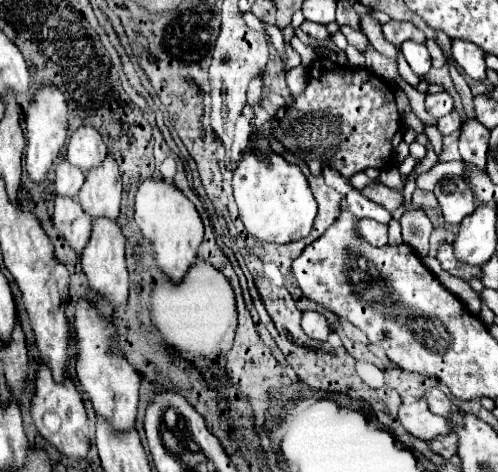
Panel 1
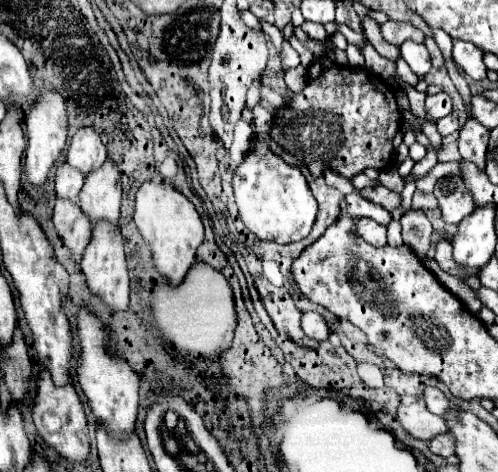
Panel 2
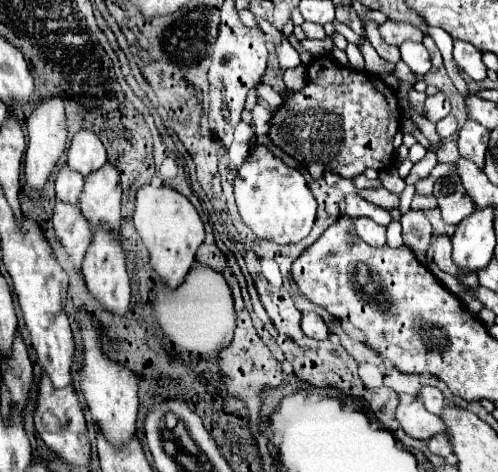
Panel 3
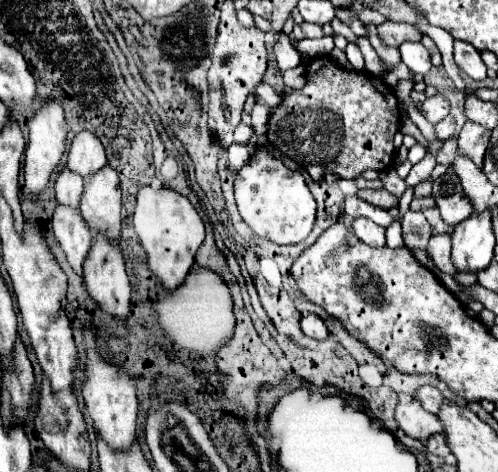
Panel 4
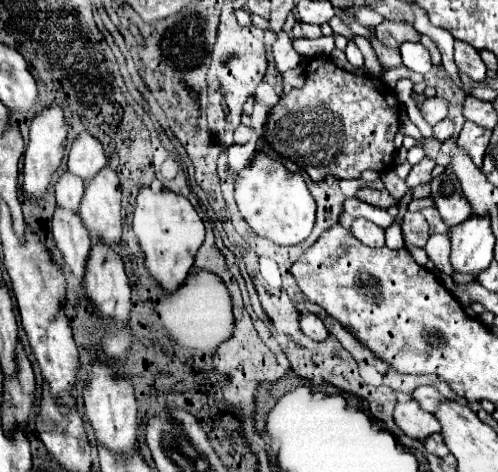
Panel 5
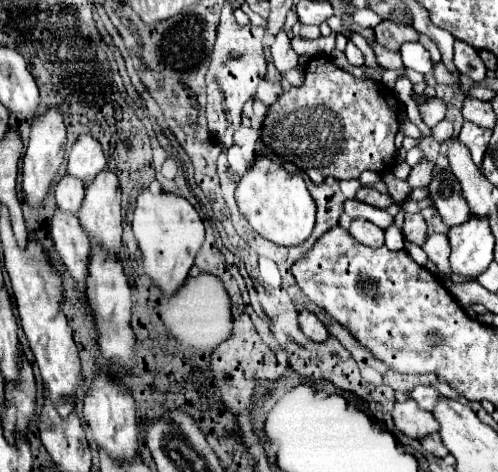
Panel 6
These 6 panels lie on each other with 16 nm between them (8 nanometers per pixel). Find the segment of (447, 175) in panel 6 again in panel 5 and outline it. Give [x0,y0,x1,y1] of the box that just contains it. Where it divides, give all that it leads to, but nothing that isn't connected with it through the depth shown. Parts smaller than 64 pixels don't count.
[430,170,472,226]

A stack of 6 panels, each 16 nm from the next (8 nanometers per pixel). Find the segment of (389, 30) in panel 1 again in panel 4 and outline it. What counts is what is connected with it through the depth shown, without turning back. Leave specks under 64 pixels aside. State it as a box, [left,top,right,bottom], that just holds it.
[376,20,422,48]

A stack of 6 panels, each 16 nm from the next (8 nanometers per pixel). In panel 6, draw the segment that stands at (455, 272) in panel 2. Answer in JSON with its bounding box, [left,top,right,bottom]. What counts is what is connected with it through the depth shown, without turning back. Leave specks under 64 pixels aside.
[422,234,450,274]

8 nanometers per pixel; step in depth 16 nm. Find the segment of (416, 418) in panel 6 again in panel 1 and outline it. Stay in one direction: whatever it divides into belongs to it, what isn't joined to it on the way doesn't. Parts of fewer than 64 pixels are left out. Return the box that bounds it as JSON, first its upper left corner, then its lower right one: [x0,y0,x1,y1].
[398,400,450,442]

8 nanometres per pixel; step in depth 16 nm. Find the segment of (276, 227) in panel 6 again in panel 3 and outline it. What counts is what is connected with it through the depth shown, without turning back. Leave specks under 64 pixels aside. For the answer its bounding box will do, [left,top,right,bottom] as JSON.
[234,144,316,244]

